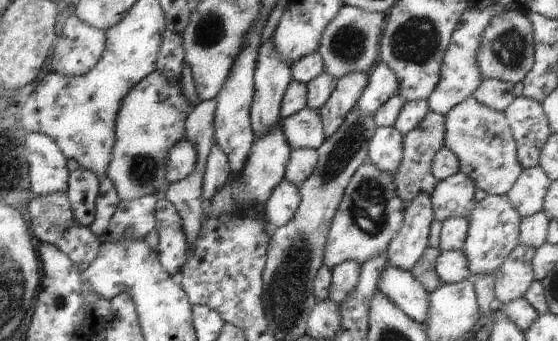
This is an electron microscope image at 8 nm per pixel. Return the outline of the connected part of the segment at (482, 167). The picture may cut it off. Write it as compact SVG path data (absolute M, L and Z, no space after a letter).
M472 95L448 110L445 131L444 146L458 158L460 172L488 195L507 195L523 167L518 161L516 142L504 112L476 101Z

